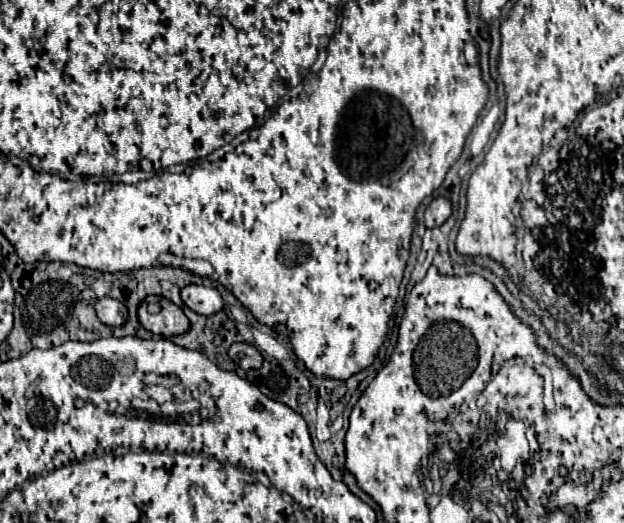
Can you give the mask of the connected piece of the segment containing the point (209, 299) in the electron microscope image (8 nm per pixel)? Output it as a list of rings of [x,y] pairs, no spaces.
[[[187,285],[181,289],[181,299],[191,311],[199,315],[213,315],[223,309],[223,299],[215,287]]]

